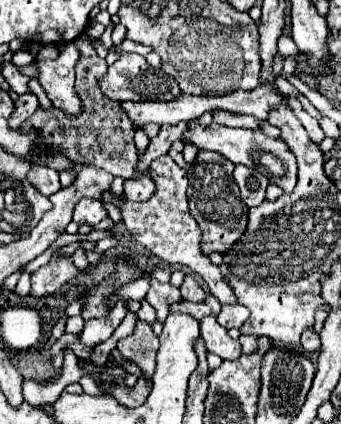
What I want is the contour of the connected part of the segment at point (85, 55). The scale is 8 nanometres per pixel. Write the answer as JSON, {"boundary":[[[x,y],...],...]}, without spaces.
{"boundary":[[[79,35],[73,43],[77,43],[77,47],[81,47],[81,59],[77,61],[77,67],[75,67],[75,71],[77,71],[75,93],[81,99],[81,113],[67,115],[65,111],[61,111],[57,107],[51,107],[51,109],[39,107],[25,123],[21,123],[19,131],[35,133],[33,147],[37,147],[37,151],[45,151],[51,147],[51,151],[63,153],[67,159],[71,159],[77,165],[93,163],[95,167],[101,167],[115,177],[131,179],[135,175],[135,165],[137,165],[133,123],[129,123],[129,119],[125,119],[125,115],[121,115],[121,111],[117,111],[117,103],[113,103],[113,101],[105,99],[105,95],[101,95],[101,89],[97,87],[97,79],[101,79],[101,75],[105,73],[107,63],[93,51],[93,47],[89,45],[89,37]]]}

